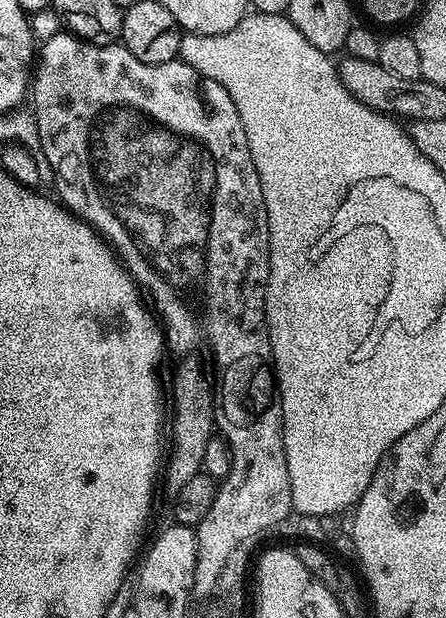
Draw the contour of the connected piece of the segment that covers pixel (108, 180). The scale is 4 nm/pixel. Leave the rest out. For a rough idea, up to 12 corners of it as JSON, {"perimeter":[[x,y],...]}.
{"perimeter":[[66,30],[54,195],[211,347],[199,591],[291,511],[261,178],[233,98]]}

